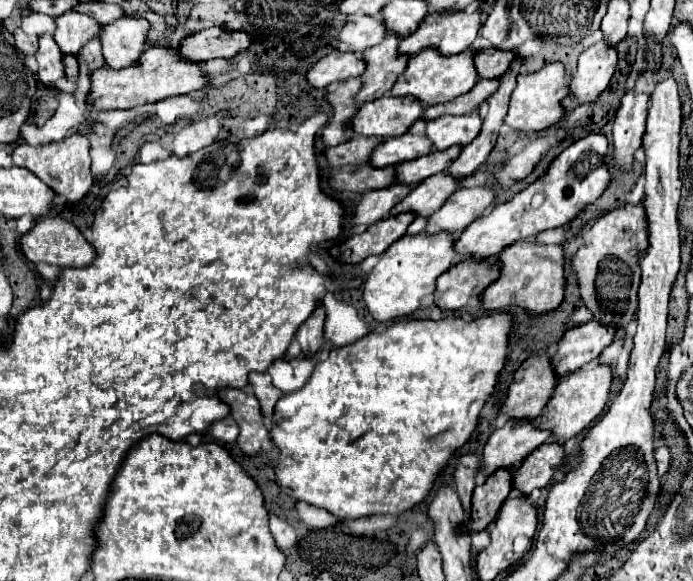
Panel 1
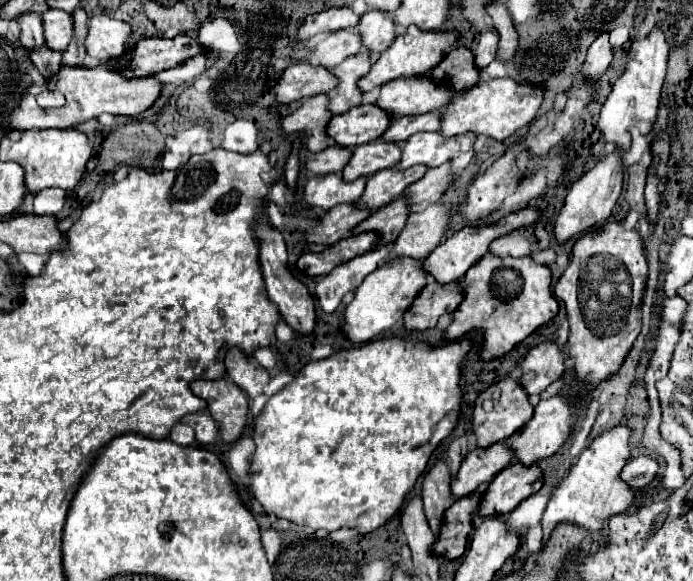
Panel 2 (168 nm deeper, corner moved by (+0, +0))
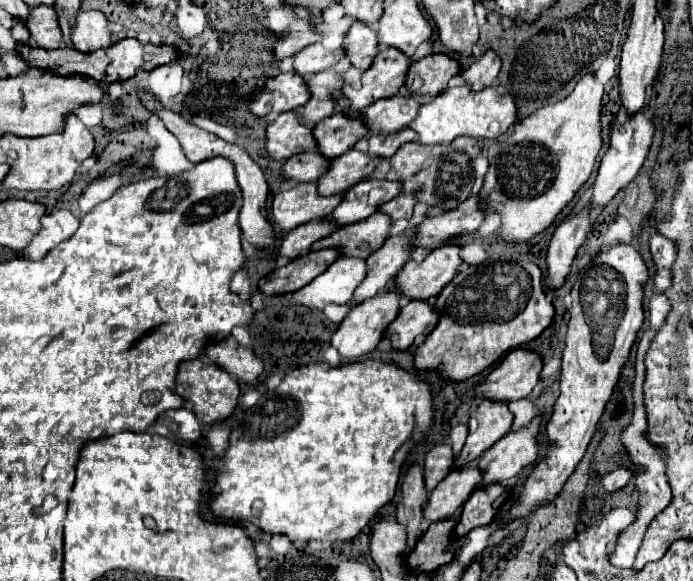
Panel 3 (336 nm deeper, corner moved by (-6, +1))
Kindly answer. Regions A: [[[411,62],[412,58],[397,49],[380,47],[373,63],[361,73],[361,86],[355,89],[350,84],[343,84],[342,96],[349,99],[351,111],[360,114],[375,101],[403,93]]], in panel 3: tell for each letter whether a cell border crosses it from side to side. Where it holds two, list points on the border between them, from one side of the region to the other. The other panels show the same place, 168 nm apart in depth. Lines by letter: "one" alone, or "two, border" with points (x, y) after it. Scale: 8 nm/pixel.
A: one

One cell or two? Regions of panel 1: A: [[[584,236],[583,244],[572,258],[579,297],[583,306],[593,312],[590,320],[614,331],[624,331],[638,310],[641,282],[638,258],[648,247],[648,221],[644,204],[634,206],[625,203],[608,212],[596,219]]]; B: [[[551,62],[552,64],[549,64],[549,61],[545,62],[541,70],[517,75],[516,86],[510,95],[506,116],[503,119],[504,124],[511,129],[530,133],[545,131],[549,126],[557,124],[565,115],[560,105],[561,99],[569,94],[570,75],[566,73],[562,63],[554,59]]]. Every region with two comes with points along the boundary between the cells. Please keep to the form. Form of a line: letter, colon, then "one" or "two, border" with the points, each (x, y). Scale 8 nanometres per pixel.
A: one
B: one

